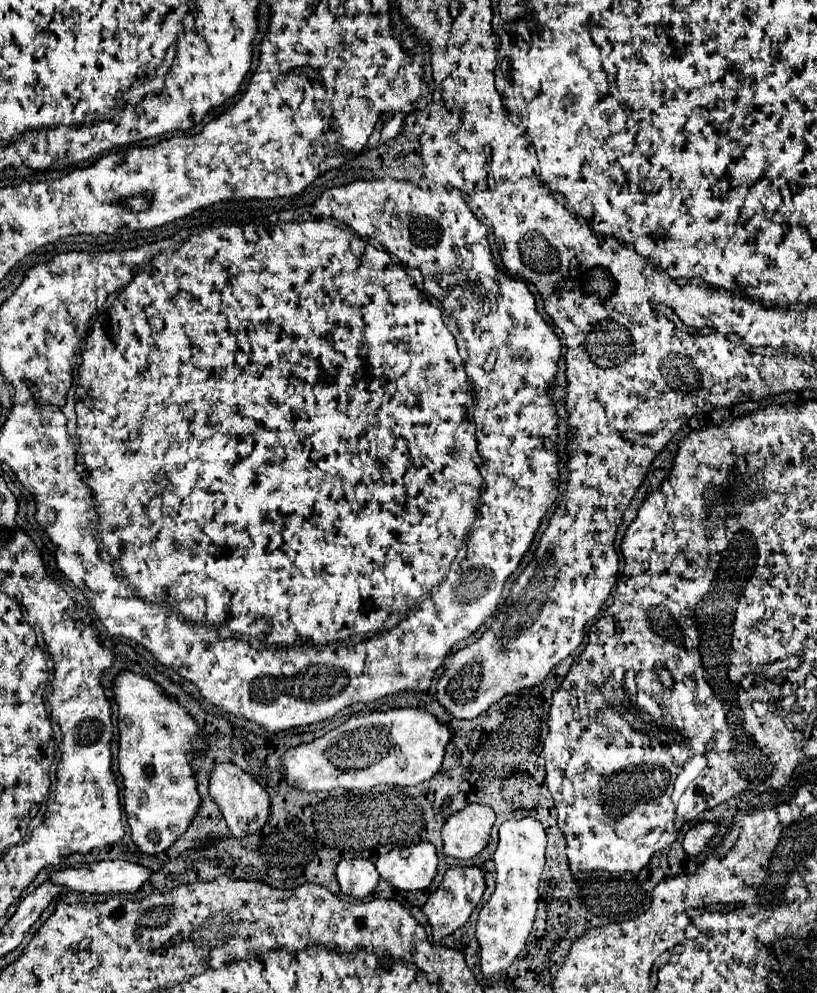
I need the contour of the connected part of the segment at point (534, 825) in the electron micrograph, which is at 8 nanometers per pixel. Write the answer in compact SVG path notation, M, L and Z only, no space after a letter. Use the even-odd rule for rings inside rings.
M525 817L519 821L511 819L499 827L499 845L497 845L497 851L493 853L493 859L497 863L497 887L491 899L483 905L477 921L477 941L481 945L479 957L481 957L481 971L485 977L507 969L515 961L517 953L525 947L525 941L531 933L531 925L535 919L535 909L537 909L537 897L539 897L537 887L539 887L541 871L545 867L545 845L547 845L545 831L541 823L533 817Z

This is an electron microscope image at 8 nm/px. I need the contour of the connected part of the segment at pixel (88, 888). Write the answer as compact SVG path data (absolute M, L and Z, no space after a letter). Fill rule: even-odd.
M123 859L99 861L99 863L77 863L63 871L53 871L49 881L65 885L67 889L91 893L91 895L117 895L137 893L153 871Z

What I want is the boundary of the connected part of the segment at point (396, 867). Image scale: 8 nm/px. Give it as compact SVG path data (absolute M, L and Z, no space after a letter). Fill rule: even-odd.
M431 843L393 849L375 863L379 875L395 889L421 891L427 889L437 873L437 851Z

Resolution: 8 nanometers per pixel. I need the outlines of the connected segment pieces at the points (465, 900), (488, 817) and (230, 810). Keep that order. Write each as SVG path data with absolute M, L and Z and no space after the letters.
M451 867L451 869L447 869L439 889L435 893L431 893L427 903L423 905L429 925L433 927L433 939L441 941L443 937L451 935L461 925L465 925L469 915L481 901L483 891L485 891L485 879L483 879L483 871L479 867Z
M477 803L451 815L443 825L445 855L455 859L473 859L487 847L493 823L495 813L487 805Z
M219 763L211 775L211 783L209 783L209 793L215 799L215 803L219 805L233 837L245 837L245 835L253 835L259 829L263 829L263 825L267 823L269 817L269 793L257 783L255 777L247 775L243 769L239 769L233 763Z

